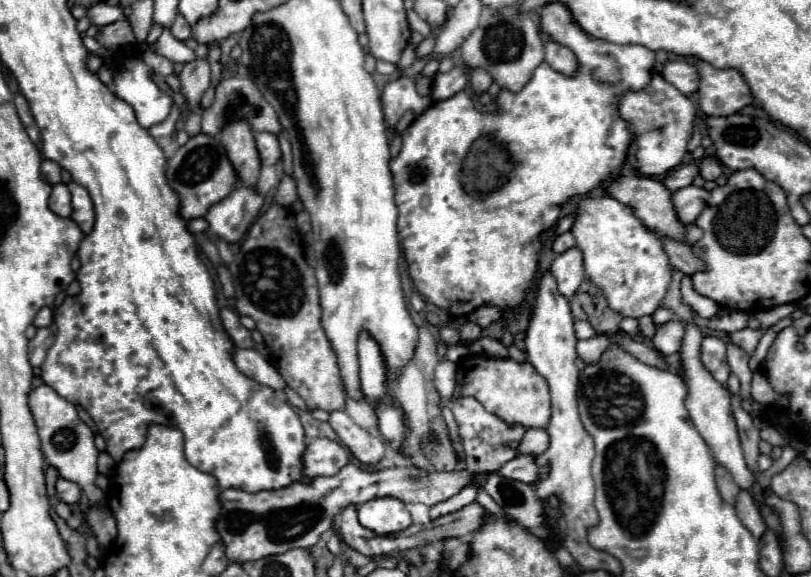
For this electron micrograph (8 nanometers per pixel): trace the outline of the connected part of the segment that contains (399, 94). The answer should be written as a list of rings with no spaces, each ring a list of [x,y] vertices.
[[[408,77],[390,81],[382,89],[382,111],[388,127],[394,127],[406,111],[424,111],[430,103],[430,97],[418,95],[414,79]]]

